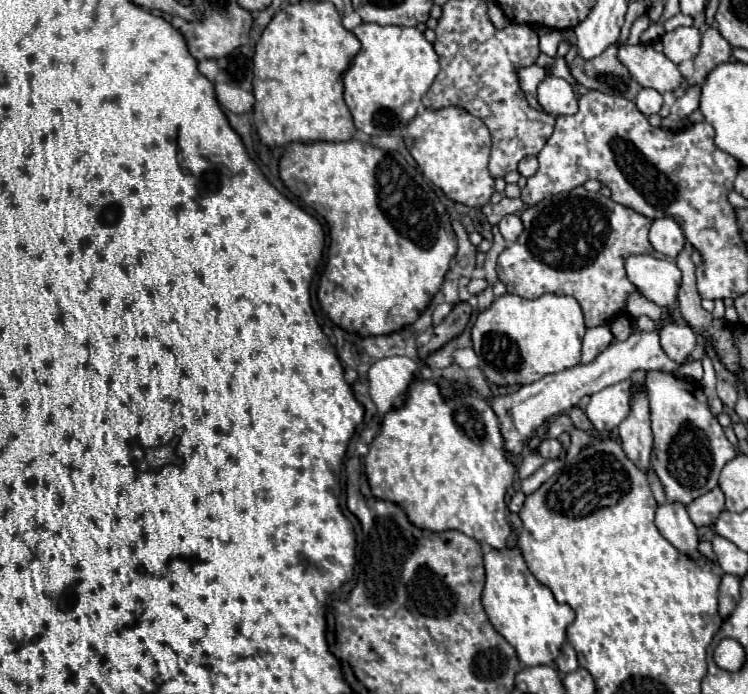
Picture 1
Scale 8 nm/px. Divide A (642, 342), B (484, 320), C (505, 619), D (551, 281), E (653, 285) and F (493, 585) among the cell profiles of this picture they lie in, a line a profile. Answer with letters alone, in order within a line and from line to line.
A
B
C F
D
E

